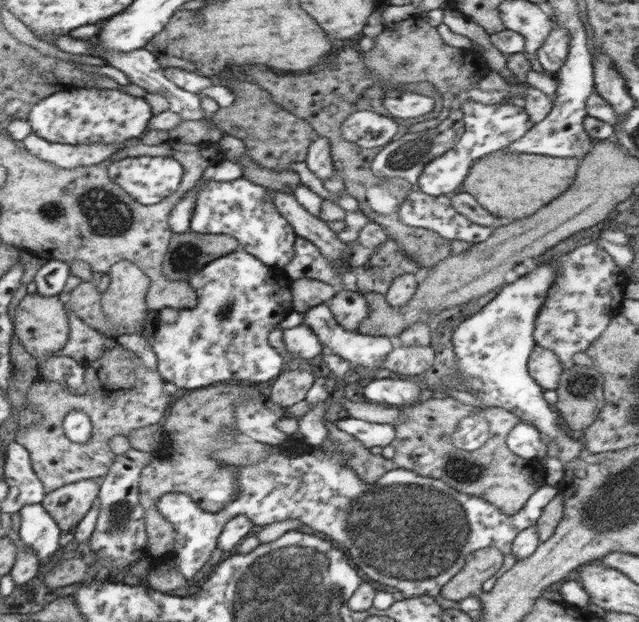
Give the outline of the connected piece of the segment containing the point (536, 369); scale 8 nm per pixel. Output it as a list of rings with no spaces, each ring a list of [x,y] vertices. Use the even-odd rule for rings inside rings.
[[[536,345],[527,363],[527,370],[531,378],[544,391],[556,390],[561,373],[563,372],[559,359],[551,351]]]

